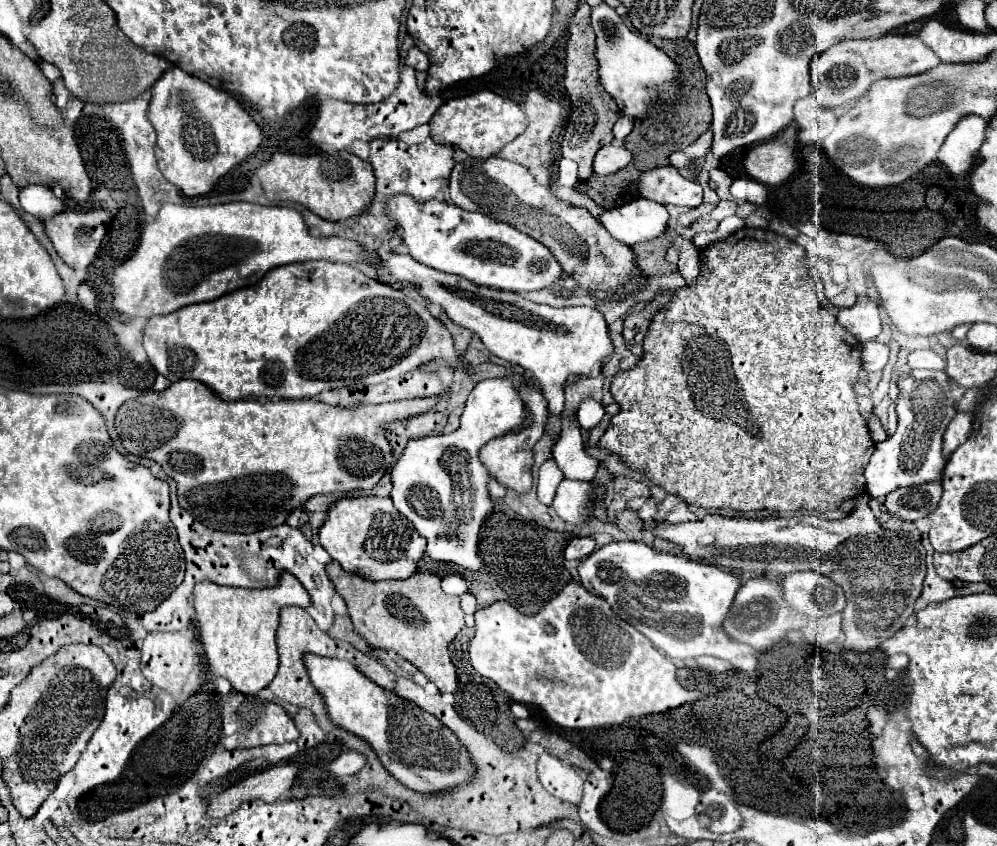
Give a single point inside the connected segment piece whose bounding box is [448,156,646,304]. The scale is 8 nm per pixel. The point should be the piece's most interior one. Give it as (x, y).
(504, 190)

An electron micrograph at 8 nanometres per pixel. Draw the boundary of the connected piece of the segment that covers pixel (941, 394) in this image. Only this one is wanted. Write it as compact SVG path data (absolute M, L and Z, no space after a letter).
M914 370L898 380L898 388L898 428L892 436L888 436L888 440L876 444L870 464L864 470L868 482L866 490L874 498L883 498L900 486L924 484L928 480L926 476L940 478L946 464L942 458L942 434L956 414L946 372Z

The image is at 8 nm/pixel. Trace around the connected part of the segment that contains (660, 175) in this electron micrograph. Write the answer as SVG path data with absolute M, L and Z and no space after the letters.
M672 166L656 168L640 176L640 194L660 204L674 204L682 208L698 208L702 204L702 186L686 180Z

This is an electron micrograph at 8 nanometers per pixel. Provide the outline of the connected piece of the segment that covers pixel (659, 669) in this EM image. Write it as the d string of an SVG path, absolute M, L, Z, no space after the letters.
M568 584L538 614L524 616L508 602L494 602L478 610L476 634L470 642L470 662L476 672L494 680L516 702L540 706L546 716L562 728L606 728L618 726L630 718L672 710L676 698L684 692L676 672L678 668L662 656L650 640L620 620L608 602L590 594L580 584Z

